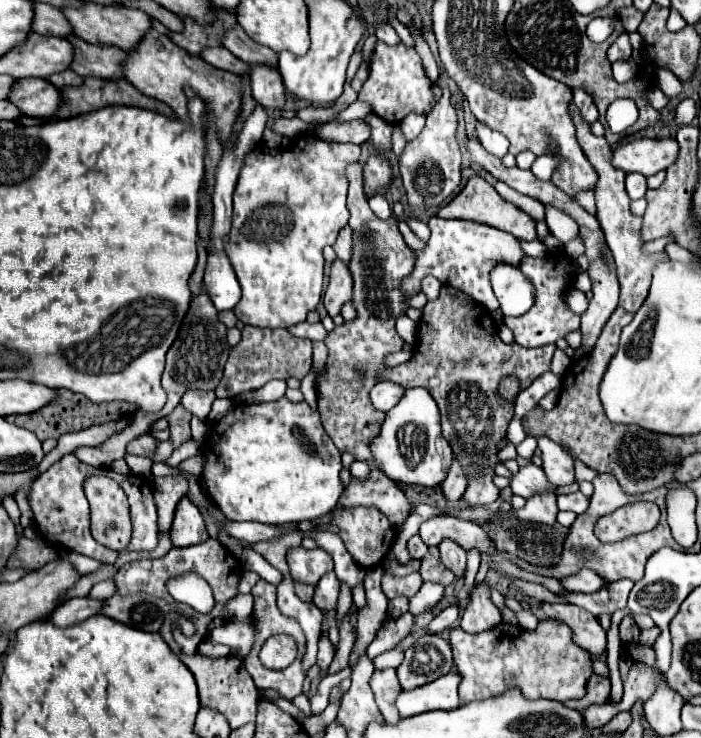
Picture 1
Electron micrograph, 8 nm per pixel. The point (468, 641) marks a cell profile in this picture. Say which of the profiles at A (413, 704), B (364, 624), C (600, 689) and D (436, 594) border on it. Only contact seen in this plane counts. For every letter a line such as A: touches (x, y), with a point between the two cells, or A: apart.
A: touches (457, 688)
B: apart
C: touches (583, 695)
D: apart

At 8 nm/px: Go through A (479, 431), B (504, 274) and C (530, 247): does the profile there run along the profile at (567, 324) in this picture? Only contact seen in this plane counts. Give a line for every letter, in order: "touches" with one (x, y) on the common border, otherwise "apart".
A: touches (534, 346)
B: touches (534, 298)
C: touches (536, 257)

